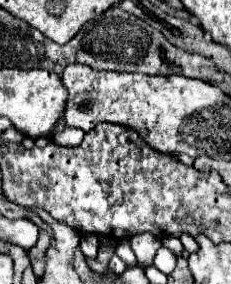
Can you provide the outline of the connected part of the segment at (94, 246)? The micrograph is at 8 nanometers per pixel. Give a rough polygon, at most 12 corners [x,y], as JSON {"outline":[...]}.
{"outline":[[84,234],[80,250],[88,258],[98,256],[100,240],[96,234]]}

